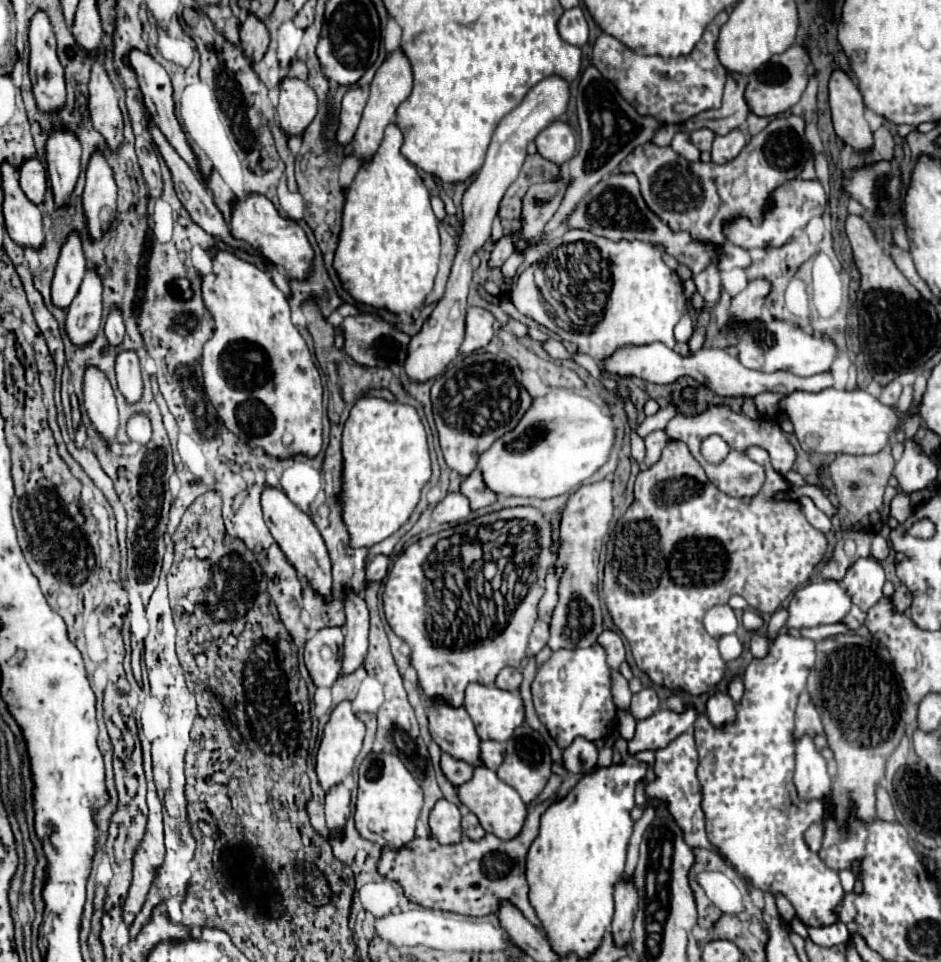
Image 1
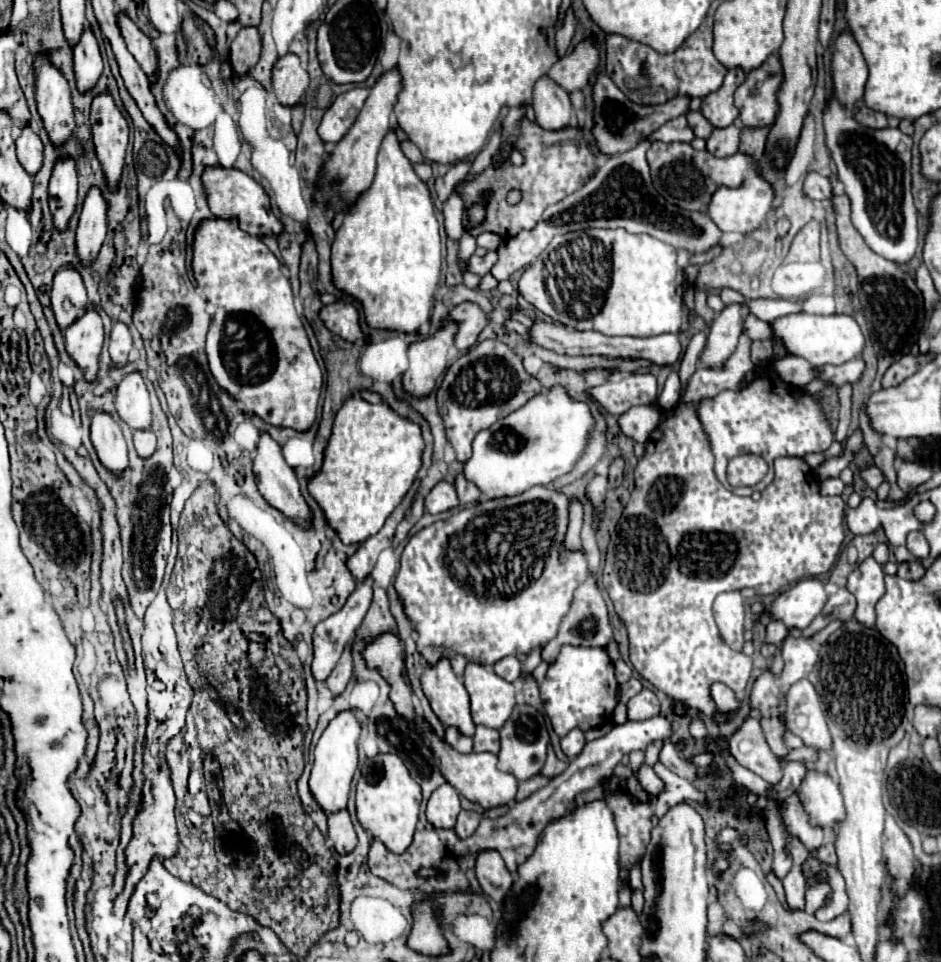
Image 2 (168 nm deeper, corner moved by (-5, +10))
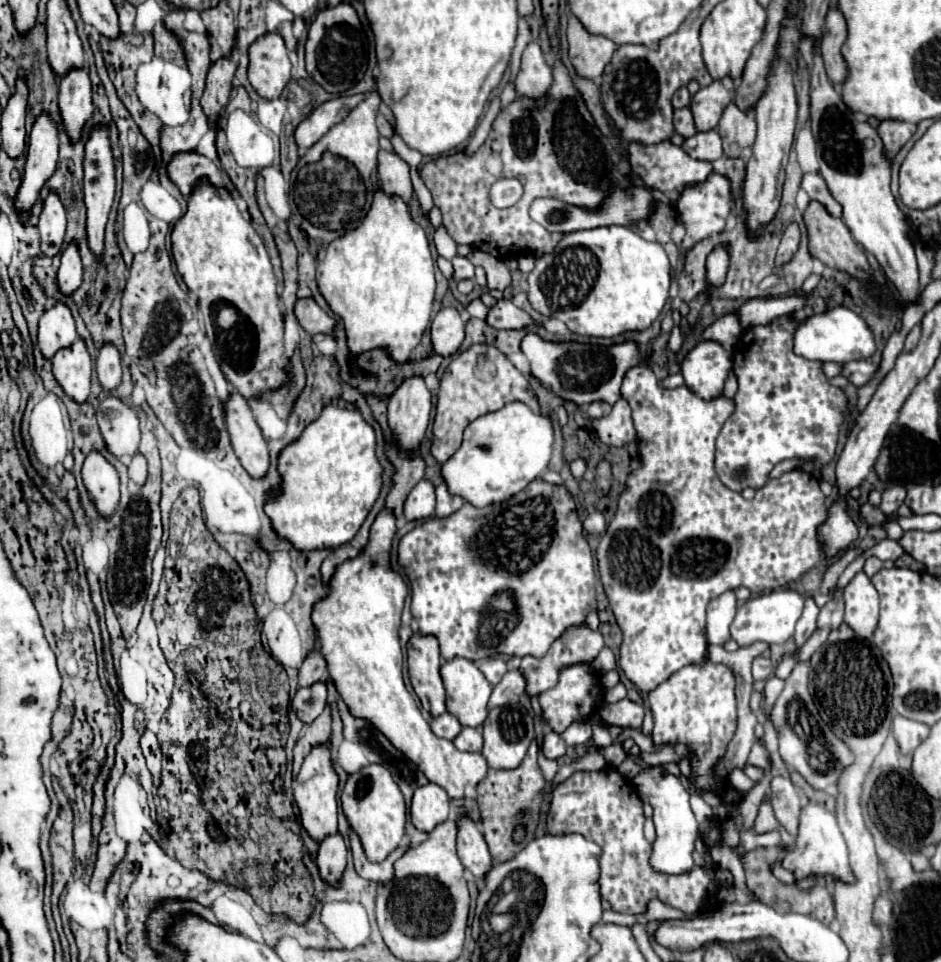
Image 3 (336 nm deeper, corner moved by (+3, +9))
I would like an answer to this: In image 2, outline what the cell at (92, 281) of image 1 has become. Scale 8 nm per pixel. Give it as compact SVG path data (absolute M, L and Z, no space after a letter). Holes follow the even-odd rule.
M92 308L86 310L84 318L76 320L68 330L64 332L66 352L68 356L84 370L84 380L94 382L98 374L98 356L102 350L104 340L104 328L102 318Z

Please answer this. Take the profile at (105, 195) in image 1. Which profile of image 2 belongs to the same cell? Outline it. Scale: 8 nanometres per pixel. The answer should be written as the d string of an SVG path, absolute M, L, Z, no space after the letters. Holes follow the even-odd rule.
M92 188L86 196L76 230L76 254L84 266L90 266L96 260L100 246L104 242L108 228L106 210L108 204L102 198L102 192L98 188Z

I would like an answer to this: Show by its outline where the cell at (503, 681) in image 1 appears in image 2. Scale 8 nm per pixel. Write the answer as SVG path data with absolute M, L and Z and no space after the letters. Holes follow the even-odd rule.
M506 656L494 664L494 672L500 678L504 678L506 682L516 682L520 678L520 670L522 670L522 666L516 656Z

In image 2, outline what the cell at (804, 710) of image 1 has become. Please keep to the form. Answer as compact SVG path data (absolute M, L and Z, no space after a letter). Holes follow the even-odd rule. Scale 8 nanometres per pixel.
M806 678L792 684L786 692L786 726L792 734L802 738L804 746L816 752L832 748L822 702Z

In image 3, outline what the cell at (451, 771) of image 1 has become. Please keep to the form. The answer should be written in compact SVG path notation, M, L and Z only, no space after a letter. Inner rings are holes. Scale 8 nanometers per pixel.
M444 713L444 715L440 715L440 717L434 717L434 719L430 721L430 727L432 727L432 731L434 731L438 737L448 739L448 741L454 741L456 735L462 731L460 721L458 721L454 715L450 715L450 713Z

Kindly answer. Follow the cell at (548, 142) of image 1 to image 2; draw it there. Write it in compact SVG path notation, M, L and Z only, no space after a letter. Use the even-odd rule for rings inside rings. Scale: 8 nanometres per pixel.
M546 74L534 84L532 108L536 112L536 122L546 130L558 130L570 124L572 104L568 92Z

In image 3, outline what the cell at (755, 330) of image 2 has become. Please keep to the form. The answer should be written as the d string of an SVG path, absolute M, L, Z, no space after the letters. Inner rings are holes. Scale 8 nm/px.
M798 295L778 299L750 299L740 309L736 309L734 315L742 325L742 331L748 331L756 325L770 325L774 319L788 315L800 307L804 307L804 299Z

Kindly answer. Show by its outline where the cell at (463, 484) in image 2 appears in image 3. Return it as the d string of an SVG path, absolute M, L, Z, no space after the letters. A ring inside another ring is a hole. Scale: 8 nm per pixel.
M446 483L436 487L436 517L448 517L454 511L458 511L462 505L464 505L464 499L458 495L452 495Z

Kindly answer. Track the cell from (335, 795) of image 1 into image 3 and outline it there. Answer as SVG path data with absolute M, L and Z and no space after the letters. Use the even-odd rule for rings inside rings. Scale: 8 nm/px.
M340 833L328 835L328 837L322 839L316 863L318 863L320 875L322 875L324 881L328 881L332 885L338 883L338 879L344 873L346 859L348 859L348 847L346 847L346 843L344 843Z

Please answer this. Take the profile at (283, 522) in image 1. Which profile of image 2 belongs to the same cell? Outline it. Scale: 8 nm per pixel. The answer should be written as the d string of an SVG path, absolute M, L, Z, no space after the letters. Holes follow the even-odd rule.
M266 432L260 434L260 440L258 440L258 446L254 450L254 476L256 476L256 482L258 482L258 490L260 494L268 500L268 504L272 504L274 508L278 508L282 514L286 514L290 520L294 522L304 522L308 524L308 518L310 518L310 510L308 510L308 504L306 500L302 498L300 494L300 486L298 486L298 480L294 476L294 470L288 466L288 462L284 460L282 456L282 450L280 450L280 444Z

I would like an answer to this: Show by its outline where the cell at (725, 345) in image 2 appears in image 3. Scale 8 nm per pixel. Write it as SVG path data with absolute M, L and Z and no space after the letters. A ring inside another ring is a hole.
M716 341L698 343L682 363L686 385L702 399L722 395L724 381L732 369L732 355Z

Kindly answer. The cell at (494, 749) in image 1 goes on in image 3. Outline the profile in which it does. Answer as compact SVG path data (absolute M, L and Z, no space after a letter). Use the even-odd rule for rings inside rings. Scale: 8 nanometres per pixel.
M464 727L460 731L460 735L454 739L454 745L460 749L460 751L482 751L482 733L478 729L472 729L472 727Z

